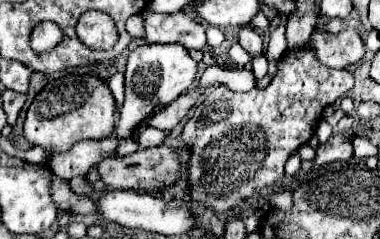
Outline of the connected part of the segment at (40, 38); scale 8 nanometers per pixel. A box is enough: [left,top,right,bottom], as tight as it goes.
[31,21,63,53]

